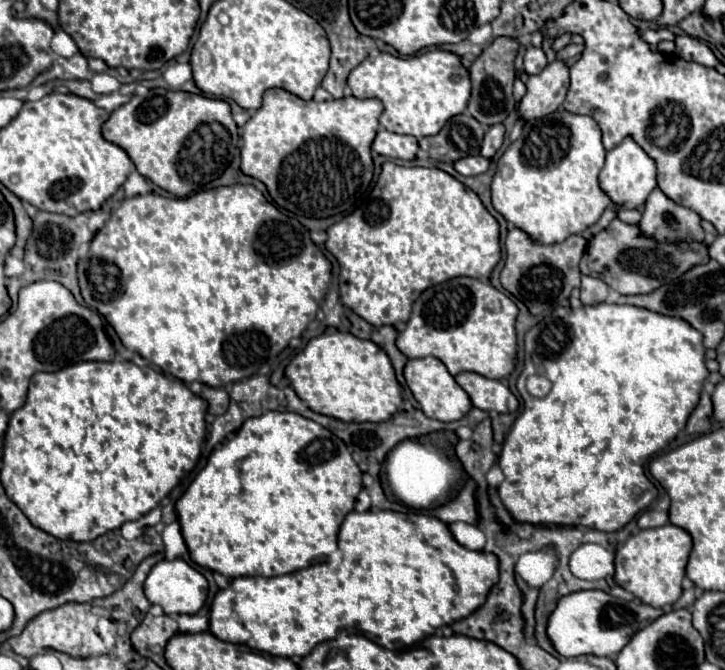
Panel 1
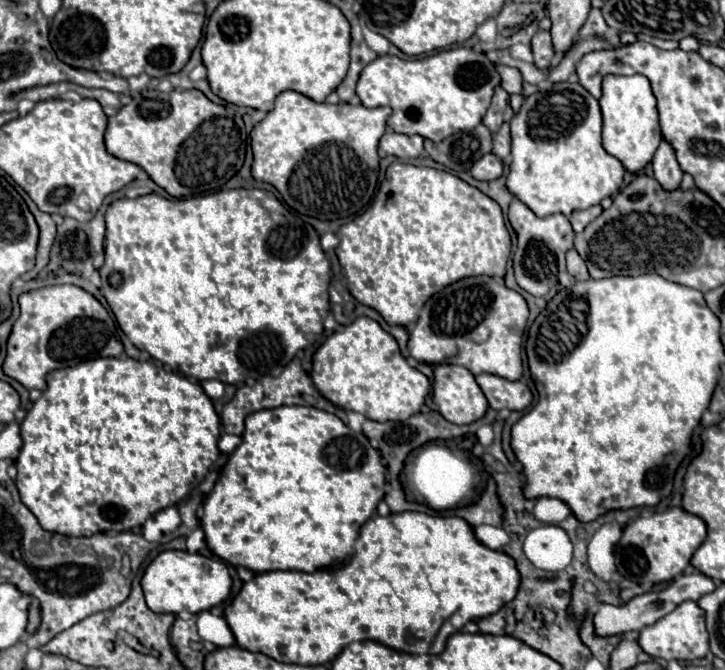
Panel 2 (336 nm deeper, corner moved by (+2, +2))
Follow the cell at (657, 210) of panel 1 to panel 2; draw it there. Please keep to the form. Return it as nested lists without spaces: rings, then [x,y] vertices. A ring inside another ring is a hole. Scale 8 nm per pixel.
[[[662,139],[654,161],[652,161],[652,169],[654,169],[654,179],[662,185],[662,189],[666,191],[676,191],[680,187],[682,181],[682,171],[676,163],[674,151],[672,147],[668,147],[668,141]]]

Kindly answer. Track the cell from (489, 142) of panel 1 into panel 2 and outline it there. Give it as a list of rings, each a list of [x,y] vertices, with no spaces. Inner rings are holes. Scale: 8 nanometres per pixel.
[[[504,123],[498,133],[494,135],[494,143],[492,143],[492,155],[500,157],[500,159],[508,159],[510,155],[510,129],[508,129],[508,123]]]

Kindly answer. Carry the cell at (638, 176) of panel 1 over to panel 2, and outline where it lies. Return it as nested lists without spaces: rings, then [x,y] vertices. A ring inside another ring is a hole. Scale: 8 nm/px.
[[[608,75],[602,85],[600,107],[604,117],[604,135],[602,135],[604,149],[610,155],[614,155],[628,173],[644,171],[644,167],[652,161],[662,141],[656,113],[656,99],[652,95],[648,79],[642,75],[630,75],[630,77]]]

